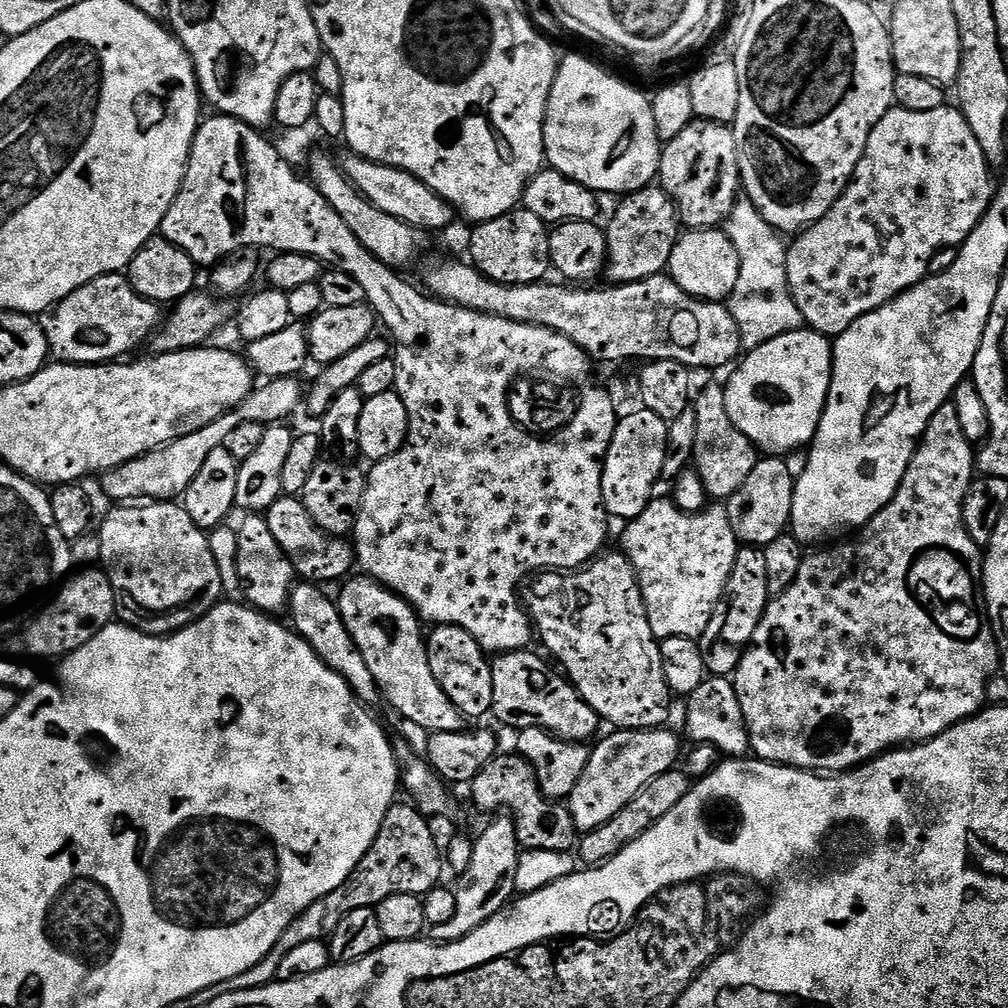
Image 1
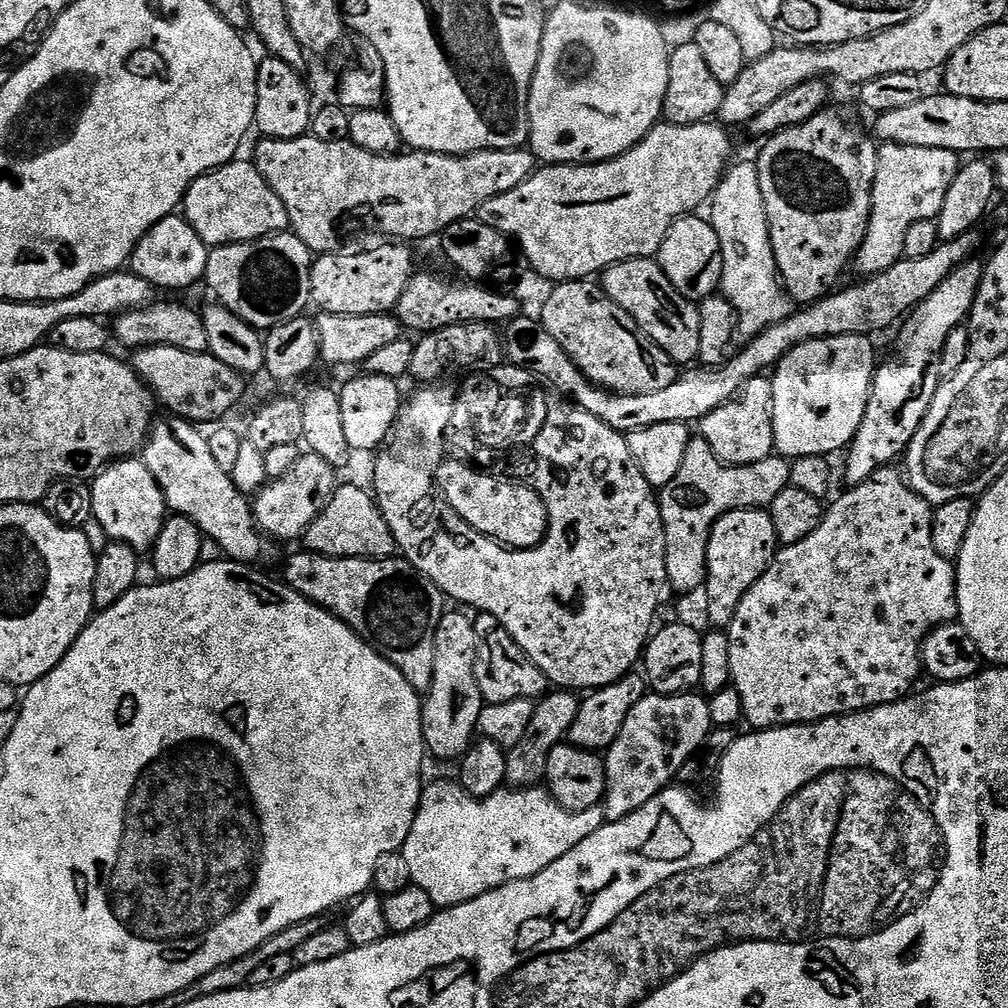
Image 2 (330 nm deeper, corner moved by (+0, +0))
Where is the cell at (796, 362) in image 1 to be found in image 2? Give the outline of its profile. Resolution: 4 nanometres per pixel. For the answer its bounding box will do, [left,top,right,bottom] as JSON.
[771,336,878,458]

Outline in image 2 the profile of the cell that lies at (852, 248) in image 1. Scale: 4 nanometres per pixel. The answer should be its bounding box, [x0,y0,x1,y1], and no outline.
[854,144,961,277]

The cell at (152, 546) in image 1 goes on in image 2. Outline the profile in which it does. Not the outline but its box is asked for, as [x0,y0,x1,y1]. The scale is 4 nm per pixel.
[93,458,170,554]

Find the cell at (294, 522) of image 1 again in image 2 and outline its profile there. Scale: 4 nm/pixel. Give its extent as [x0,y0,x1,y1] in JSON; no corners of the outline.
[302,483,398,560]

